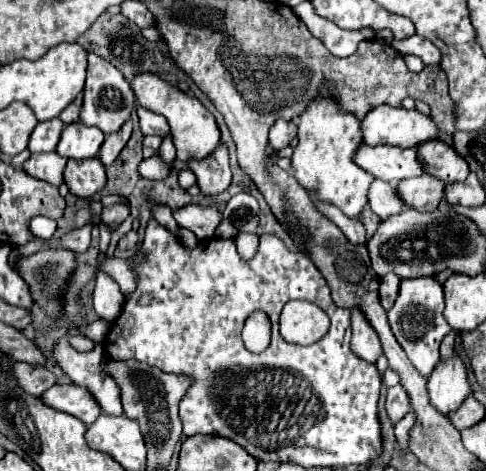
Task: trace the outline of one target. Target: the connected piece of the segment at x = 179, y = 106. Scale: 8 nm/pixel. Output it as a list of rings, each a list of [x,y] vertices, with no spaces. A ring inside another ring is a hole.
[[[139,71],[133,75],[131,87],[133,87],[135,99],[139,105],[153,109],[155,113],[159,113],[167,119],[179,161],[187,163],[191,159],[205,159],[207,155],[211,155],[221,145],[221,133],[219,133],[217,123],[215,123],[215,117],[201,105],[199,99],[195,99],[189,93],[179,91],[175,85],[165,81],[159,73]]]

